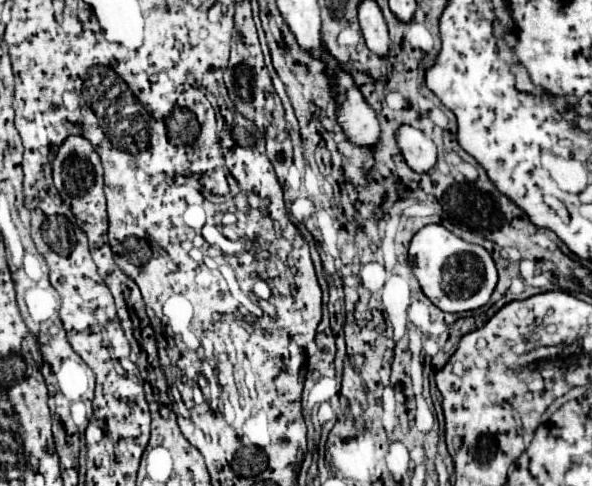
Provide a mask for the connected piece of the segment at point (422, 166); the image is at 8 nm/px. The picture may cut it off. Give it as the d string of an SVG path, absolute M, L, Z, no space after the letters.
M403 124L395 132L395 138L397 138L403 158L415 172L427 172L435 166L435 160L437 160L435 144L419 128Z

